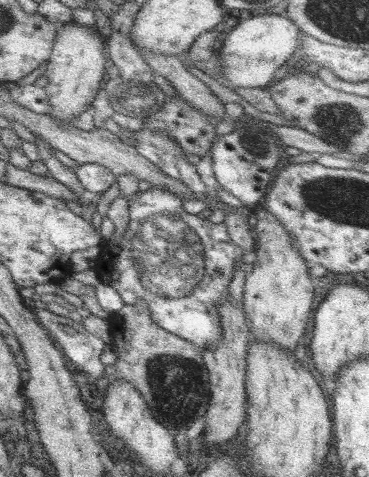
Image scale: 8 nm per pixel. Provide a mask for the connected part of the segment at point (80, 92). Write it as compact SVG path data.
M66 23L58 29L44 75L48 78L45 93L49 100L49 115L57 122L69 124L80 112L89 112L88 106L106 80L105 45L95 28L82 28L80 24Z

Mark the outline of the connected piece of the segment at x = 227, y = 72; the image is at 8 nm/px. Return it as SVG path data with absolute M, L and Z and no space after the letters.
M286 14L251 15L228 31L218 52L218 68L230 88L260 88L270 84L278 70L297 50L301 30Z

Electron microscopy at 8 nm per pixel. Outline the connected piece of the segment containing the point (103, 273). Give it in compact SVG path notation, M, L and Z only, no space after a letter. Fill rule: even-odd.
M152 187L130 196L127 231L124 236L115 232L108 242L102 240L101 253L98 259L91 262L90 268L98 272L102 284L120 294L125 305L146 301L151 319L166 332L182 337L201 349L213 348L222 334L219 303L228 297L234 264L236 260L242 260L245 252L230 240L223 223L216 225L186 213L185 203L184 198L162 187Z

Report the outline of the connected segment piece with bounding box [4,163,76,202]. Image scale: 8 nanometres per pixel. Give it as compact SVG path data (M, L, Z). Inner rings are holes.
M9 163L4 173L4 184L16 188L24 188L36 192L46 193L46 196L52 196L58 200L72 202L76 195L70 188L64 187L56 180L32 174L28 170L12 167Z

